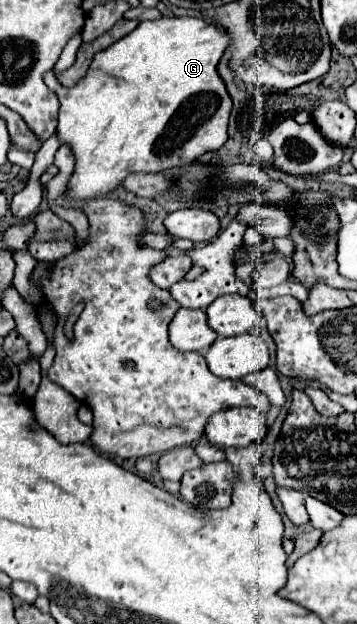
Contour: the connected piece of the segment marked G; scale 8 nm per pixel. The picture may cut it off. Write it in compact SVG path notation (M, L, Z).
M159 18L153 22L139 22L139 26L125 38L99 52L93 58L85 80L73 88L62 86L53 69L46 72L44 81L61 102L57 126L59 140L71 144L77 160L69 180L69 196L75 200L95 198L117 188L129 172L163 172L165 168L199 160L209 150L219 150L227 140L231 96L217 72L217 64L229 42L231 34L203 18Z

